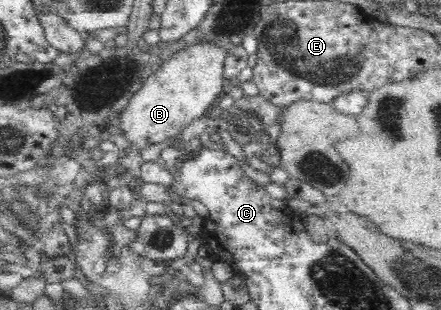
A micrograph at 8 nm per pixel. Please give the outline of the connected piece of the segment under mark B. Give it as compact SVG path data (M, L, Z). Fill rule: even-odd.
M209 41L189 45L186 49L181 49L167 57L167 60L161 63L155 72L152 71L148 79L144 80L142 87L130 99L128 107L118 114L124 137L128 139L128 142L137 150L152 144L162 144L168 138L176 137L181 131L184 131L194 119L200 119L202 115L207 114L223 92L226 80L224 75L226 57L228 57L226 46Z

